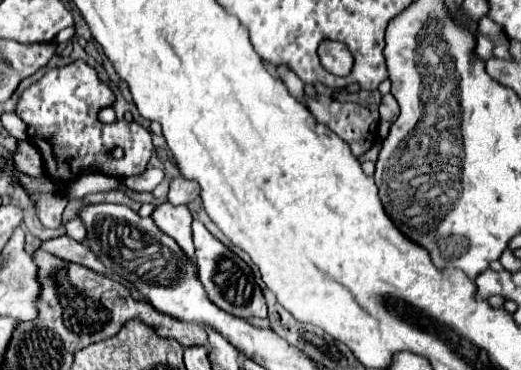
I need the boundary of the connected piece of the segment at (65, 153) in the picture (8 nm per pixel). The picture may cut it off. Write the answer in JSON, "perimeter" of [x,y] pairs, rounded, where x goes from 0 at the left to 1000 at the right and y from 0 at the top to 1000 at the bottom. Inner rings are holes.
{"perimeter":[[[146,162],[131,178],[92,189],[69,227],[46,243],[31,308],[50,330],[58,384],[77,405],[84,454],[104,486],[134,492],[150,476],[154,459],[165,454],[207,476],[273,470],[284,449],[288,422],[296,416],[292,368],[261,330],[196,335],[188,324],[188,303],[215,281],[219,254],[200,222],[188,216],[184,189],[157,162]],[[223,395],[238,400],[234,432],[207,422],[207,411]]]}

